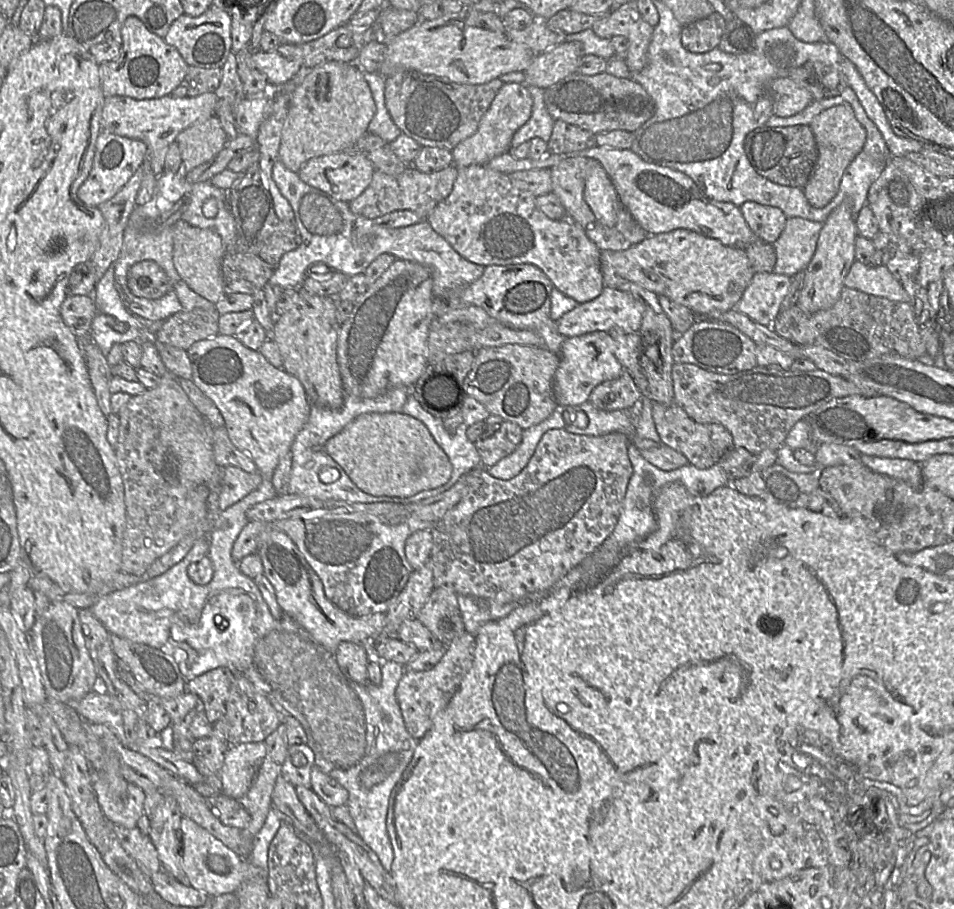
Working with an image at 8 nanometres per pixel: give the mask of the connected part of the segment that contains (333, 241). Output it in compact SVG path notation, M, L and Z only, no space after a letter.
M279 160L273 164L272 177L281 194L288 200L293 209L294 223L301 236L301 243L296 249L281 257L269 279L268 283L271 285L287 289L299 288L308 273L315 271L314 274L316 275L316 270L320 268L319 265L330 267L348 277L364 274L370 263L381 254L391 254L396 259L416 262L429 268L432 273L434 298L444 298L454 288L475 282L484 272L484 266L463 258L425 219L408 226L389 227L376 223L374 219L356 215L351 212L349 203L337 200L329 194L308 185L299 177L298 173L288 169Z

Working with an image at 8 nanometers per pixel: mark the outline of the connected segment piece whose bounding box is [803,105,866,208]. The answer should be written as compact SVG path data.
M836 105L822 111L814 117L809 127L816 140L818 158L803 191L812 206L823 208L836 196L846 168L863 150L866 131L855 117L852 108L845 105Z

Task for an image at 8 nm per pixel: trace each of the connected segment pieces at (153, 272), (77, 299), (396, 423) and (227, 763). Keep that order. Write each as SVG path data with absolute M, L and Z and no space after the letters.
M144 260L132 265L127 274L127 286L137 297L155 300L173 290L173 283L154 261Z
M67 295L61 305L61 317L77 339L85 339L98 314L92 296Z
M401 412L364 413L325 443L326 453L352 482L372 496L409 497L447 483L452 464L427 427Z
M264 742L230 746L218 773L222 785L222 795L235 800L244 796L265 754Z

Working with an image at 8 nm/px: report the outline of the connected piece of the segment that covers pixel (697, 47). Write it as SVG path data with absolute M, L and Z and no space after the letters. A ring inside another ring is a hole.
M718 13L683 26L681 43L692 53L705 53L717 48L727 22Z

